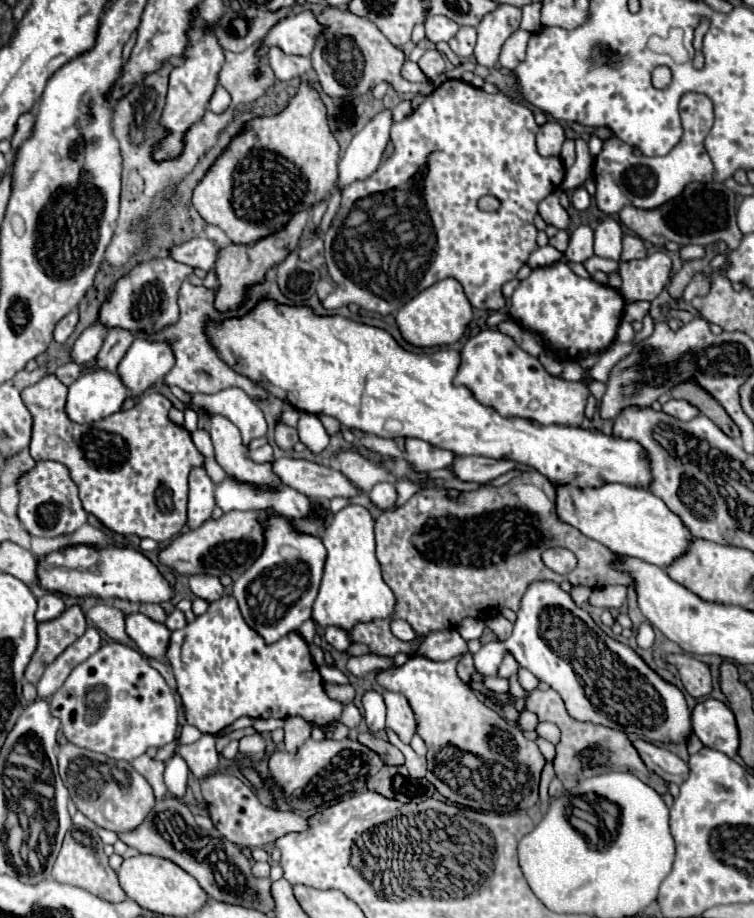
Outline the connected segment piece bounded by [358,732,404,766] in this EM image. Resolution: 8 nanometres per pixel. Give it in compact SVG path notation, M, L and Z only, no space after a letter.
M366 732L366 734L358 736L358 742L368 746L370 750L374 750L384 760L384 764L392 764L392 766L404 764L404 754L396 746L392 746L388 740L378 740L378 738L374 738L372 734Z

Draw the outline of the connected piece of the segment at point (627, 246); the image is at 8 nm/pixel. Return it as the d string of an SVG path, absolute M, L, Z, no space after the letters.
M624 236L624 250L620 260L642 260L646 256L644 242L638 236Z

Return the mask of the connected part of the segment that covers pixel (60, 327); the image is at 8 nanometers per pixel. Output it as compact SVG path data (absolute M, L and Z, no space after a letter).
M72 310L70 314L66 314L66 316L56 324L56 328L54 328L54 340L56 340L56 342L66 342L66 338L72 334L76 322L78 322L78 312Z

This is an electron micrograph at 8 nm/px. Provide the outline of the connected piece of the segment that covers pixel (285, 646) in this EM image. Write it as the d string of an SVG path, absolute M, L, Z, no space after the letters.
M222 596L210 602L208 610L184 628L180 648L182 670L176 670L174 664L174 632L168 642L166 658L178 684L184 718L204 734L218 734L242 716L298 716L328 732L334 732L340 724L344 704L326 694L308 642L298 632L290 632L290 636L266 644L262 636L246 624L234 596Z

